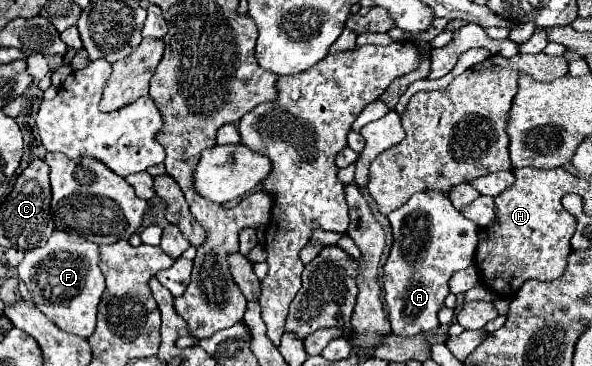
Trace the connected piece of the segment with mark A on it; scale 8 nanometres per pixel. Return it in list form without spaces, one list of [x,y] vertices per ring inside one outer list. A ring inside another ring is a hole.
[[[422,191],[414,193],[400,209],[388,215],[388,221],[394,231],[394,243],[390,255],[384,263],[384,301],[390,313],[392,333],[402,337],[412,337],[424,331],[430,331],[440,325],[438,311],[444,307],[444,299],[450,293],[448,281],[458,269],[466,269],[474,265],[476,257],[476,243],[478,243],[478,225],[466,219],[460,211],[456,211],[446,195],[436,191]]]

